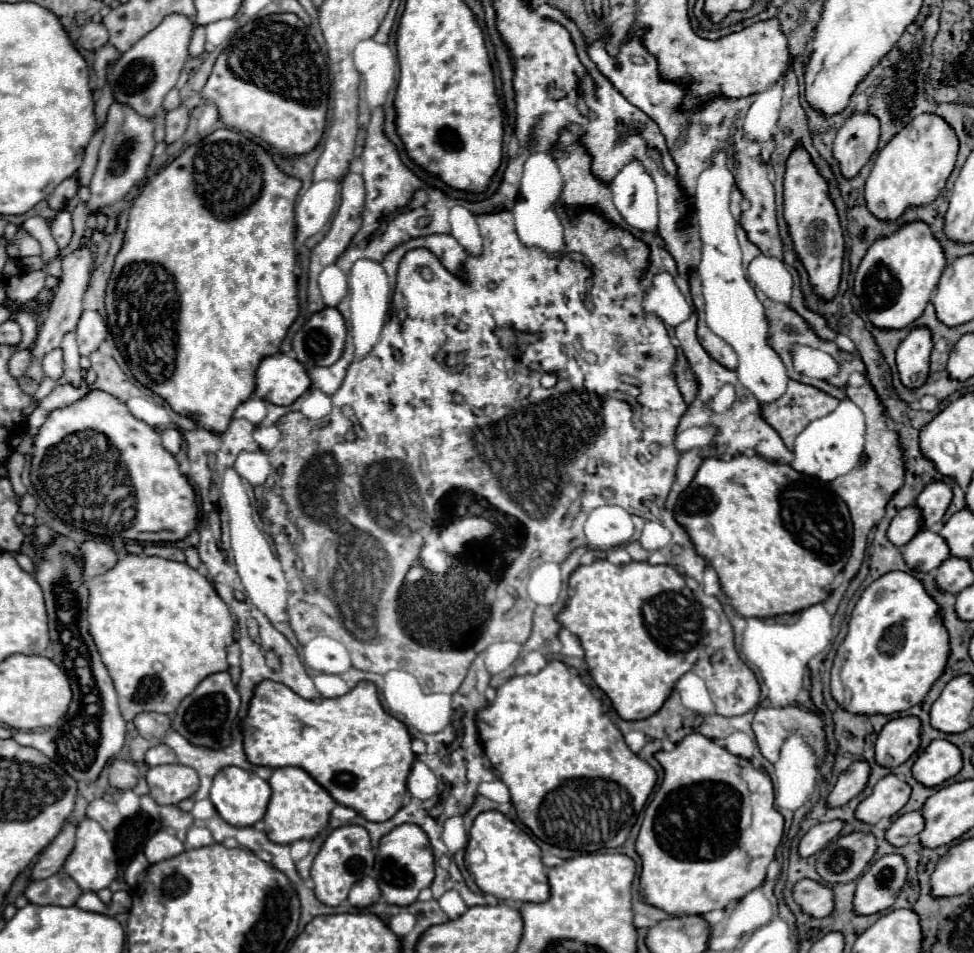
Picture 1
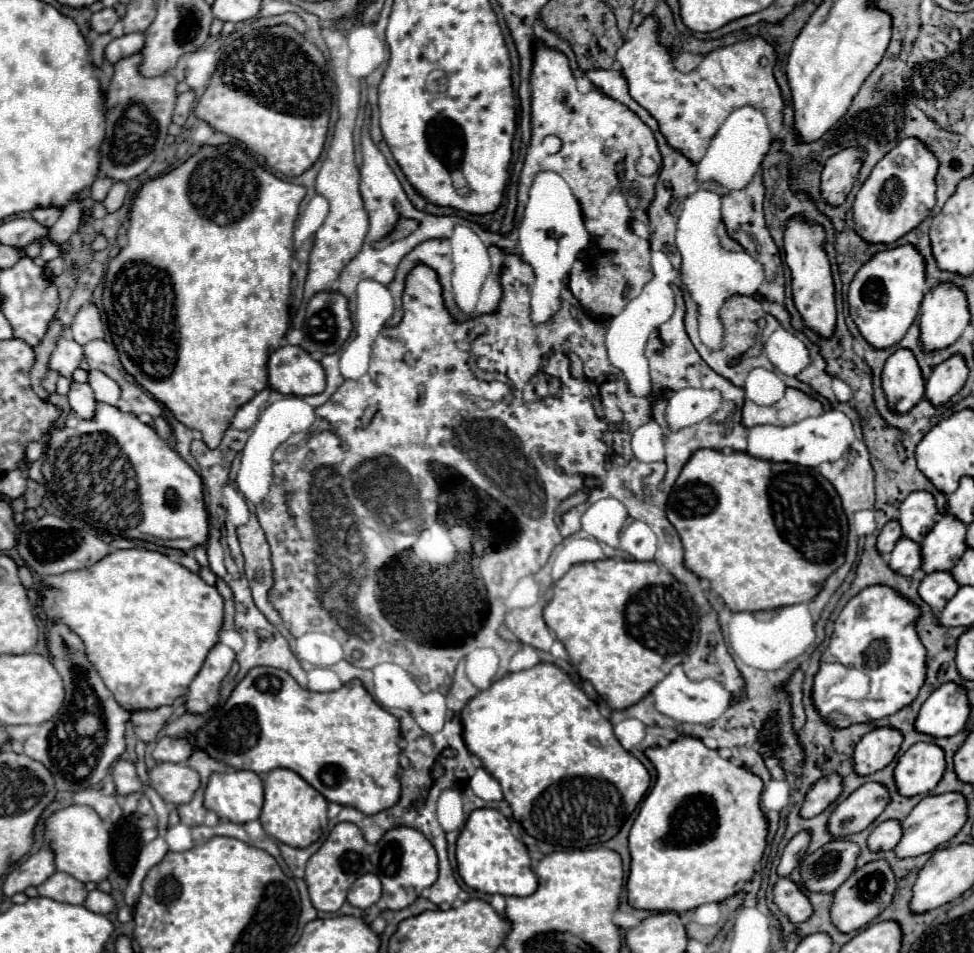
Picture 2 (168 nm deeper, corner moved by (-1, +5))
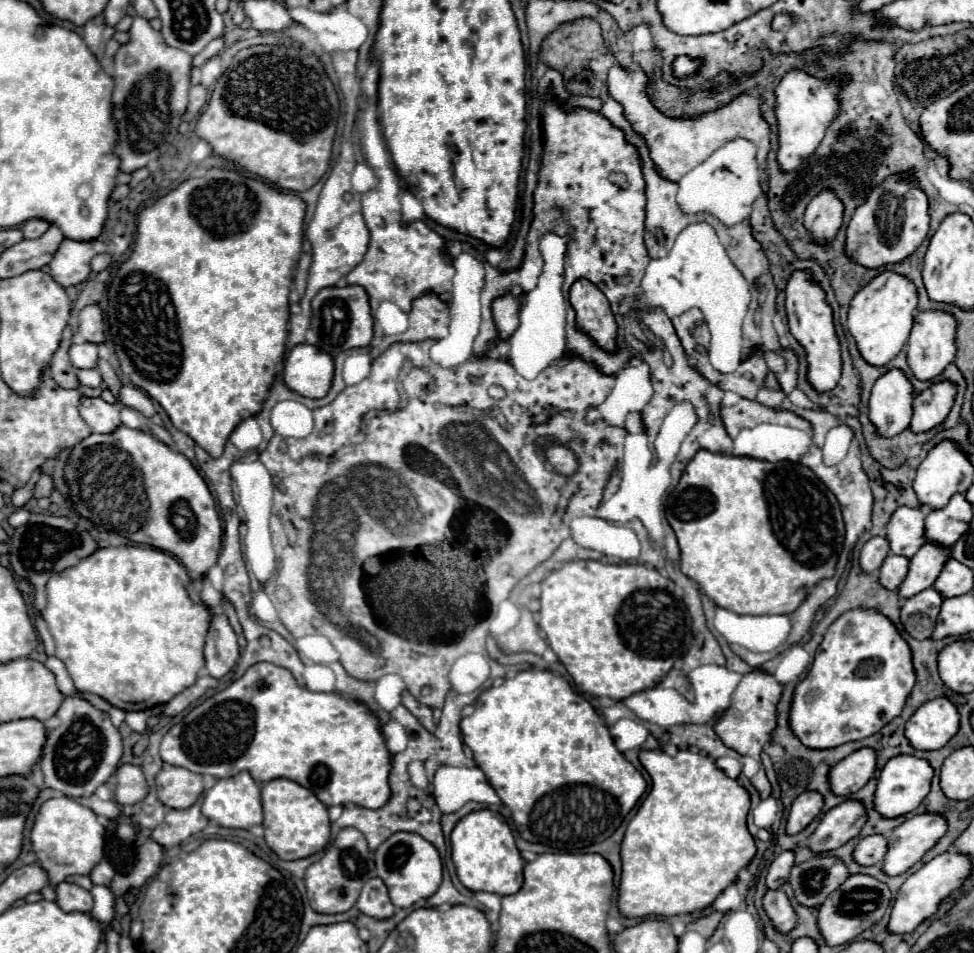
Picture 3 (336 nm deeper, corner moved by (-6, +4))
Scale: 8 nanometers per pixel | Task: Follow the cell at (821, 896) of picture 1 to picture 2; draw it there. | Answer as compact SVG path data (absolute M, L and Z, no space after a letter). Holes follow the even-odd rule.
M787 877L779 879L773 887L773 901L779 907L779 911L783 915L789 917L791 923L803 923L811 917L813 907L807 899L807 895Z

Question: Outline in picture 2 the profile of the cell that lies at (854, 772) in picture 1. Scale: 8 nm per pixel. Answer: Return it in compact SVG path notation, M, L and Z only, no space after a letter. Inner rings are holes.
M837 773L825 775L819 781L813 783L813 787L807 791L805 801L801 805L801 817L803 819L811 819L815 815L819 815L823 809L827 809L841 793L841 779Z

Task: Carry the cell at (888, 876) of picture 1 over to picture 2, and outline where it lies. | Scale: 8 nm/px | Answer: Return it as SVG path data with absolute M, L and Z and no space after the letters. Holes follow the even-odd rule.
M885 861L867 863L859 869L855 869L855 873L847 881L843 881L843 885L833 893L833 903L829 909L831 923L841 933L857 931L857 929L865 927L867 923L871 923L885 907L889 907L893 893L895 893L895 875L889 869L889 865Z

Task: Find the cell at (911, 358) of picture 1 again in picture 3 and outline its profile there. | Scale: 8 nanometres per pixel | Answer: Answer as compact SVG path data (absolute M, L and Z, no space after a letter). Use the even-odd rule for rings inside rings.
M900 368L880 376L870 396L870 420L882 436L896 436L910 426L914 412L914 386Z

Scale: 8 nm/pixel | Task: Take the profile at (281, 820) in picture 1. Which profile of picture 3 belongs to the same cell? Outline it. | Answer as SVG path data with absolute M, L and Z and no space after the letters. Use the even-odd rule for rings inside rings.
M274 778L262 784L262 806L264 806L264 838L268 846L282 860L298 860L312 856L326 848L330 842L330 818L328 808L316 798L316 794L294 780Z

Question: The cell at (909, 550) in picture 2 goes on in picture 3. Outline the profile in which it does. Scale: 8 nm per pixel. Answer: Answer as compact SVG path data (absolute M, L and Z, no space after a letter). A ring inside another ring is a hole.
M888 554L888 558L884 560L884 564L878 572L880 584L886 586L888 590L898 590L898 586L904 582L904 578L908 574L908 564L910 564L910 560L906 556Z

